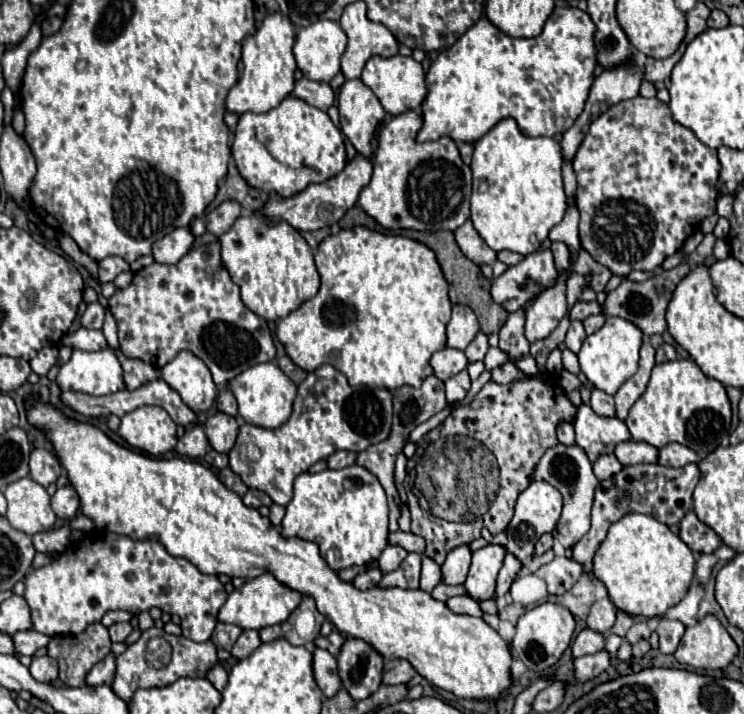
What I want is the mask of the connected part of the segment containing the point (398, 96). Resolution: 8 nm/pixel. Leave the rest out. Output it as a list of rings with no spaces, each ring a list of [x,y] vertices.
[[[393,55],[389,59],[371,57],[363,69],[361,81],[375,93],[375,97],[381,101],[383,109],[389,115],[399,115],[405,113],[407,109],[419,109],[427,97],[425,71],[421,63],[417,63],[413,57],[403,57],[403,55]]]

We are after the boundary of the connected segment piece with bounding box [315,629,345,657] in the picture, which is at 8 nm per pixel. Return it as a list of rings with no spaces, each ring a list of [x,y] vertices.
[[[331,631],[331,635],[329,637],[317,637],[315,639],[315,645],[317,647],[323,647],[323,649],[327,649],[331,655],[339,655],[339,651],[341,651],[341,645],[345,643],[345,637],[339,633],[339,631]]]

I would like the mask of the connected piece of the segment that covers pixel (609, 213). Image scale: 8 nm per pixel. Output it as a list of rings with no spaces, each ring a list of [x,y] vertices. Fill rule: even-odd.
[[[633,97],[609,107],[603,115],[599,115],[575,159],[573,171],[577,175],[577,207],[581,213],[579,223],[579,239],[583,249],[601,265],[609,267],[613,275],[629,275],[633,269],[651,271],[665,261],[665,257],[673,255],[687,237],[691,237],[701,221],[715,213],[717,201],[717,177],[719,177],[719,159],[717,151],[703,145],[693,131],[673,121],[671,109],[659,99]],[[635,161],[635,167],[627,173],[621,173],[623,165]]]

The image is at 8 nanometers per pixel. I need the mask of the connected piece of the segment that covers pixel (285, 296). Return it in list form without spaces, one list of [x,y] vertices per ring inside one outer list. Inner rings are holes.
[[[239,217],[235,225],[219,237],[219,243],[223,263],[233,281],[241,287],[243,303],[259,317],[277,321],[317,295],[319,273],[315,269],[313,251],[289,223],[269,225],[263,217]]]

